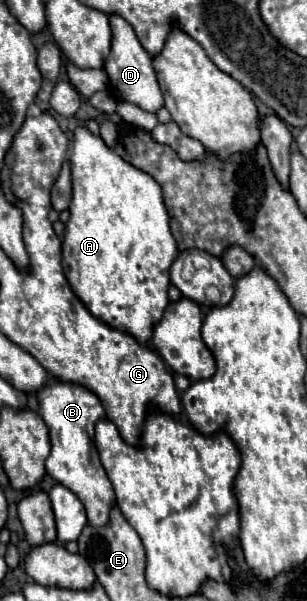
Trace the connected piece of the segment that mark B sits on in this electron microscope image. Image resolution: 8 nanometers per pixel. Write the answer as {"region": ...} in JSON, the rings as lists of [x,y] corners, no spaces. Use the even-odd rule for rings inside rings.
{"region":[[[54,380],[42,390],[38,390],[38,402],[40,402],[40,416],[48,424],[50,442],[52,442],[50,456],[46,458],[46,472],[80,498],[80,502],[86,508],[90,526],[94,528],[108,526],[110,512],[112,506],[116,504],[116,498],[114,498],[112,482],[108,480],[100,464],[96,442],[94,442],[94,424],[106,418],[100,400],[82,386]]]}

